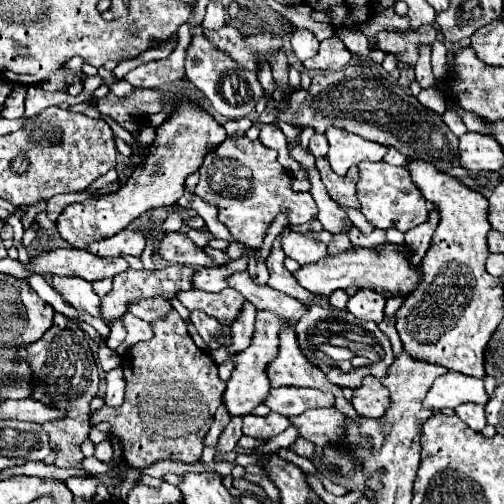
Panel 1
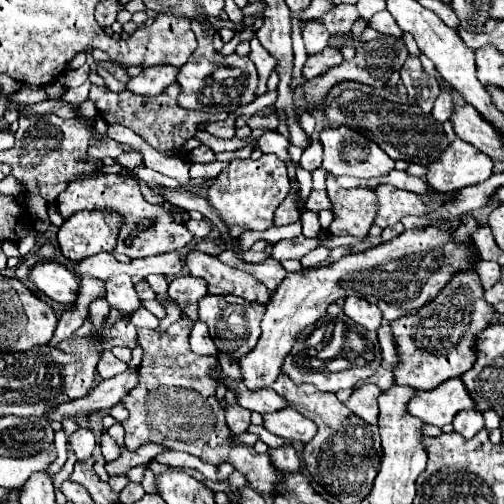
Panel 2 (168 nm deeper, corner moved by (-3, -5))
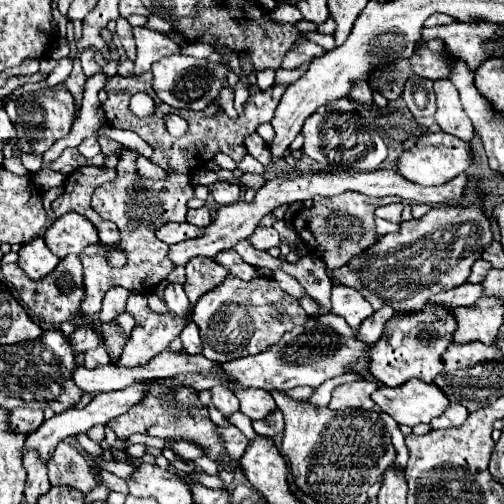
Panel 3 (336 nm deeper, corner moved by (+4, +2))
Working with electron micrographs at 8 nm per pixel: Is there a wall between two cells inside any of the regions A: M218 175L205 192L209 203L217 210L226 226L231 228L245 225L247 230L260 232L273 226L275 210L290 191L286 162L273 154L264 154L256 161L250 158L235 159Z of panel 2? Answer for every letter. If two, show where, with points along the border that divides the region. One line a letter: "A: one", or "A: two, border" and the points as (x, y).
A: one

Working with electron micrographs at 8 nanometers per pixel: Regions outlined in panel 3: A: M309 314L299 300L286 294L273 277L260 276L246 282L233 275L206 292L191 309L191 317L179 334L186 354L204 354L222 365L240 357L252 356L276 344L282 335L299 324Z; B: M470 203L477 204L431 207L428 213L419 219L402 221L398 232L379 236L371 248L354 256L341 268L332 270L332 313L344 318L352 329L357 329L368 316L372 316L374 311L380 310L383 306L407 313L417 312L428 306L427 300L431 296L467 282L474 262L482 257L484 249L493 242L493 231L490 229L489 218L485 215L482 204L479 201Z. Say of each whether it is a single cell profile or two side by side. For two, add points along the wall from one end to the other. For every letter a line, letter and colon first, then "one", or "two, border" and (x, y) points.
A: two, border (190, 321), (199, 330), (202, 345), (201, 353)
B: two, border (334, 284), (353, 287), (375, 310)

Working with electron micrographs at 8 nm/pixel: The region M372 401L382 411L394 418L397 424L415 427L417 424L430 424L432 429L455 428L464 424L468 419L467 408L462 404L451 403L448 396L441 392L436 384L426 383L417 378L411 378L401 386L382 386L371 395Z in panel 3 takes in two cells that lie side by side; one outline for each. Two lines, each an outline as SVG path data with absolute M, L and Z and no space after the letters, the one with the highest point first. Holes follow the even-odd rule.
M411 378L401 386L378 387L371 398L397 424L409 427L420 423L429 424L434 418L442 416L451 403L436 384L417 378Z
M450 403L448 409L445 409L444 414L431 420L429 424L432 426L432 429L455 428L464 424L468 416L468 410L464 405Z

